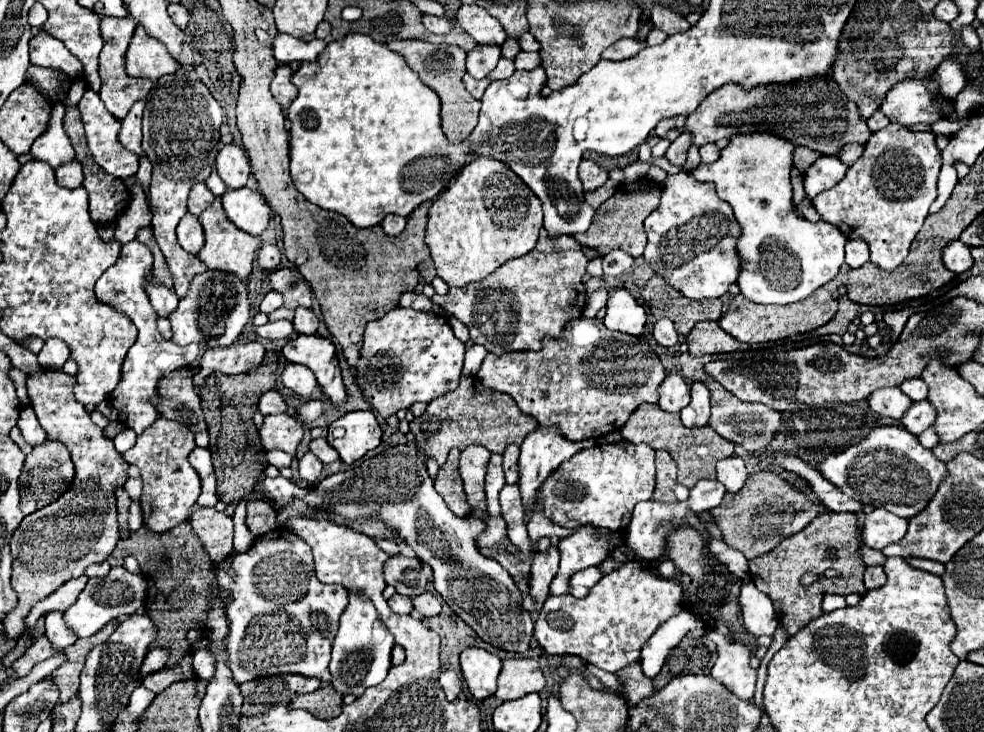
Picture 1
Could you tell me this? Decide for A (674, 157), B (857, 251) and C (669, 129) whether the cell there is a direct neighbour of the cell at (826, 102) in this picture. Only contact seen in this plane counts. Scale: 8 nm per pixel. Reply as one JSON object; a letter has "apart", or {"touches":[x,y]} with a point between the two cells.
{"A":{"touches":[690,136]},"B":"apart","C":{"touches":[684,123]}}

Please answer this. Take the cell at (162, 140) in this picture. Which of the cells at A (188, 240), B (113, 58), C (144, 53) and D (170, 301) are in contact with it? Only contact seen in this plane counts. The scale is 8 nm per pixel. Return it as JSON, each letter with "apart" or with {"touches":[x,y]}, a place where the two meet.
{"A":{"touches":[177,237]},"B":{"touches":[149,90]},"C":{"touches":[166,74]},"D":{"touches":[175,293]}}

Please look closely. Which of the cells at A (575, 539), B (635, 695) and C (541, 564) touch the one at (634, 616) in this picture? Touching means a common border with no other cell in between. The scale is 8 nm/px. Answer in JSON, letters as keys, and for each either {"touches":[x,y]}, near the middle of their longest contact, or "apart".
{"A":{"touches":[559,595]},"B":{"touches":[627,665]},"C":{"touches":[542,604]}}

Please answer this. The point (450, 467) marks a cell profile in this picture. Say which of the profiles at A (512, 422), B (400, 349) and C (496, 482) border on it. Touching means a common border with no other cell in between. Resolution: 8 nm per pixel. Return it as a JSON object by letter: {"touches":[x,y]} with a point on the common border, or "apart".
{"A":{"touches":[448,454]},"B":"apart","C":"apart"}

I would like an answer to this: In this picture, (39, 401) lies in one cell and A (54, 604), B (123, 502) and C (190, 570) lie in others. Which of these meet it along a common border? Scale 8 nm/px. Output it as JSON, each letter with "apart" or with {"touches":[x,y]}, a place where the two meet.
{"A":{"touches":[47,595]},"B":{"touches":[115,501]},"C":{"touches":[115,546]}}

